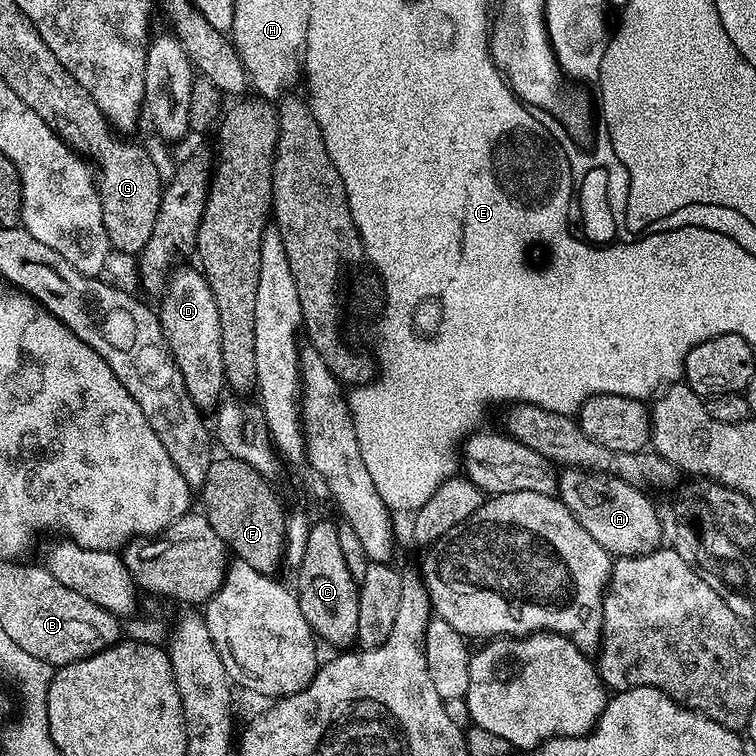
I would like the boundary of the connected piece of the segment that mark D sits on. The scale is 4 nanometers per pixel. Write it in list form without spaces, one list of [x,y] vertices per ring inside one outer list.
[[[199,267],[179,268],[169,276],[167,288],[159,301],[161,304],[160,308],[158,307],[158,315],[162,334],[182,374],[182,382],[186,382],[186,394],[190,394],[196,408],[212,410],[221,403],[225,395],[223,392],[226,392],[218,306],[208,285],[209,279]]]

